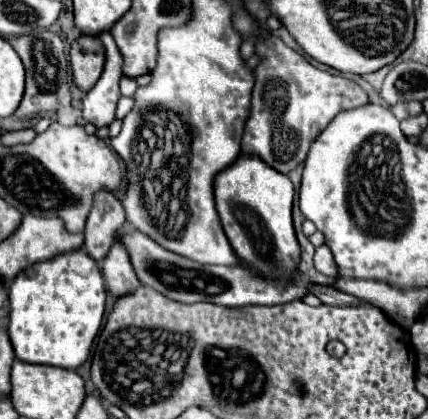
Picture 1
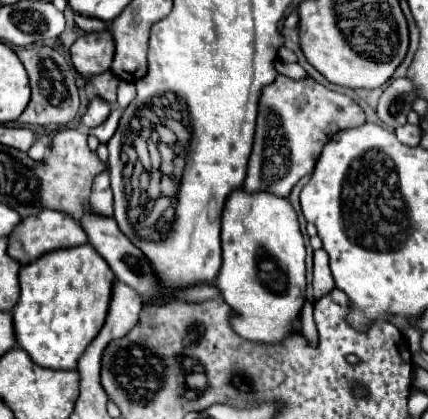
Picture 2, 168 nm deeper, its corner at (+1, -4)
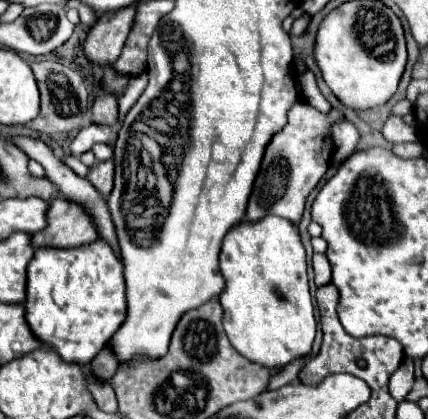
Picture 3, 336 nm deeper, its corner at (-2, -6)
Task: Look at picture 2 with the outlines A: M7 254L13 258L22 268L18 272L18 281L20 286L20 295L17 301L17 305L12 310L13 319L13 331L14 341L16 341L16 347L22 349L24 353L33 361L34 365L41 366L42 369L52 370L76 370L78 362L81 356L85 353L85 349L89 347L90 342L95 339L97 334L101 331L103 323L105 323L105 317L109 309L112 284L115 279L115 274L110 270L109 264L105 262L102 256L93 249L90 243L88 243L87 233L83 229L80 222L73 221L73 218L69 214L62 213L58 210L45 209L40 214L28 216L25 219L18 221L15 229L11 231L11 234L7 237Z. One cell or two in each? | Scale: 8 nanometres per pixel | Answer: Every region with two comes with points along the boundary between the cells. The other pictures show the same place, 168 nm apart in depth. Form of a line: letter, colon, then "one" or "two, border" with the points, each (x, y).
A: two, border (87, 243), (43, 253), (34, 261), (22, 266)

